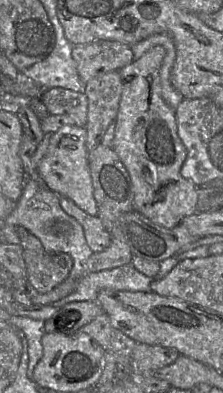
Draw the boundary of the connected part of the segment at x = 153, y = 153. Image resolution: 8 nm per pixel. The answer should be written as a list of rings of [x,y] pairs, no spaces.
[[[157,45],[141,58],[119,70],[123,92],[116,119],[113,149],[127,169],[133,186],[133,209],[153,223],[165,228],[174,228],[181,221],[198,211],[198,187],[182,177],[180,171],[187,157],[187,150],[178,136],[176,113],[162,97],[160,68],[165,57],[164,47]]]

